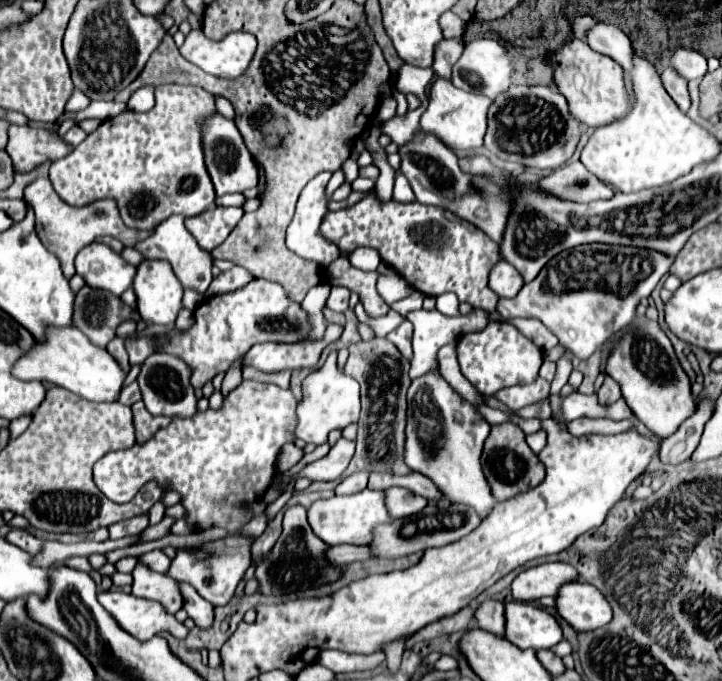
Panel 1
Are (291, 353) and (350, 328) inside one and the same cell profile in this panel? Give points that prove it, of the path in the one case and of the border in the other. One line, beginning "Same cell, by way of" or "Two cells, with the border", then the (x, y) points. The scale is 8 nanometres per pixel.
Two cells, with the border (317, 364), (322, 354), (322, 351), (330, 343), (337, 341), (341, 337), (344, 331), (344, 325)

